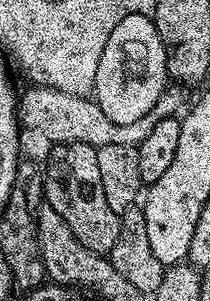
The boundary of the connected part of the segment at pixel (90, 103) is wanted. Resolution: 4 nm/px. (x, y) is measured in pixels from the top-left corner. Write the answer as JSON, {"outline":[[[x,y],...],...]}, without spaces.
{"outline":[[[45,84],[33,85],[23,94],[21,91],[18,98],[18,121],[25,129],[27,126],[28,129],[43,134],[50,144],[83,142],[95,148],[108,144],[138,147],[144,140],[144,136],[148,136],[148,132],[152,132],[152,128],[160,124],[160,120],[173,118],[179,113],[178,109],[179,111],[183,109],[181,94],[183,91],[178,88],[167,88],[160,96],[160,100],[156,100],[156,104],[144,116],[140,116],[138,120],[132,120],[132,124],[116,124],[108,116],[104,116],[104,112],[93,97],[60,92]]]}

